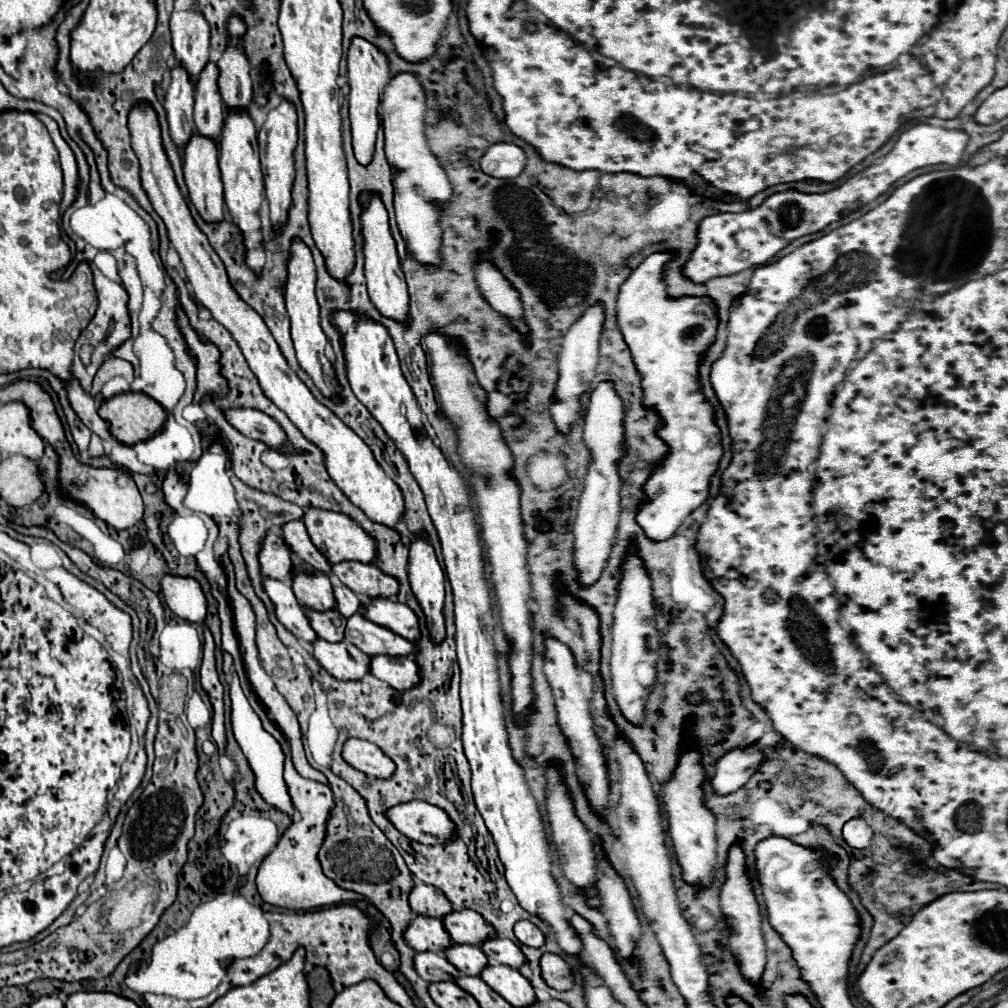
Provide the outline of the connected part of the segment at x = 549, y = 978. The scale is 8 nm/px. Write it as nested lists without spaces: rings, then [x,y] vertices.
[[[543,954],[541,958],[543,980],[555,990],[571,990],[573,988],[573,974],[565,958],[559,954]]]

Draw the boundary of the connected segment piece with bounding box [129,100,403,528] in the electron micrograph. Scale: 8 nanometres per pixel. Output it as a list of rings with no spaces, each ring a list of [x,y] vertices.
[[[141,100],[139,104],[135,104],[135,108],[131,108],[129,132],[131,132],[131,146],[139,158],[139,164],[141,164],[141,184],[151,200],[153,210],[163,218],[165,226],[167,226],[169,240],[171,240],[173,248],[177,250],[177,254],[181,256],[181,262],[183,262],[185,272],[187,272],[187,280],[191,282],[191,288],[193,288],[197,300],[211,312],[211,316],[219,324],[223,324],[231,332],[231,336],[239,344],[249,368],[257,376],[265,396],[289,416],[289,420],[303,432],[305,438],[309,438],[313,444],[317,444],[323,450],[329,476],[341,488],[341,492],[355,506],[359,506],[373,522],[381,522],[385,526],[397,528],[399,516],[403,514],[401,490],[397,488],[397,484],[391,478],[387,478],[383,468],[375,462],[369,446],[351,428],[347,428],[329,408],[325,408],[321,402],[317,402],[313,398],[309,388],[287,366],[287,362],[285,362],[283,354],[279,352],[279,346],[277,346],[275,338],[271,336],[263,318],[253,308],[249,308],[243,300],[239,300],[239,294],[231,288],[231,282],[227,278],[223,262],[213,252],[211,244],[207,242],[207,236],[203,232],[199,232],[199,228],[197,228],[197,224],[187,208],[187,202],[185,202],[185,198],[175,182],[173,168],[167,160],[167,154],[163,152],[161,128],[159,128],[157,114],[151,108],[151,104],[147,104],[147,100]]]

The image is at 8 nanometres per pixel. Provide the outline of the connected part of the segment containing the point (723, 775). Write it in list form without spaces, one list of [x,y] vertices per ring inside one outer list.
[[[733,748],[719,762],[711,786],[717,794],[739,790],[763,764],[765,754],[759,748]]]

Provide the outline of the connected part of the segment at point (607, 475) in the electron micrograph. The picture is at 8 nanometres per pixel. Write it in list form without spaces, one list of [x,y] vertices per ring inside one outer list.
[[[603,380],[589,394],[589,406],[583,418],[583,442],[591,452],[591,462],[585,476],[585,488],[579,498],[581,510],[577,508],[577,518],[573,524],[575,536],[575,568],[579,570],[579,580],[589,586],[593,584],[607,564],[613,548],[615,530],[619,524],[619,456],[623,456],[623,400],[615,396],[615,388]]]

